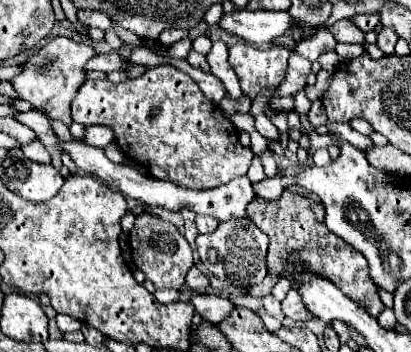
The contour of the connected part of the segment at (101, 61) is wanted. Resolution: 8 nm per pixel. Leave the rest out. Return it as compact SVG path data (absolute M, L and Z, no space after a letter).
M105 53L105 55L95 55L91 57L91 61L87 61L87 71L117 71L121 69L121 65L129 65L129 61L125 61L123 57L119 57L117 53Z

